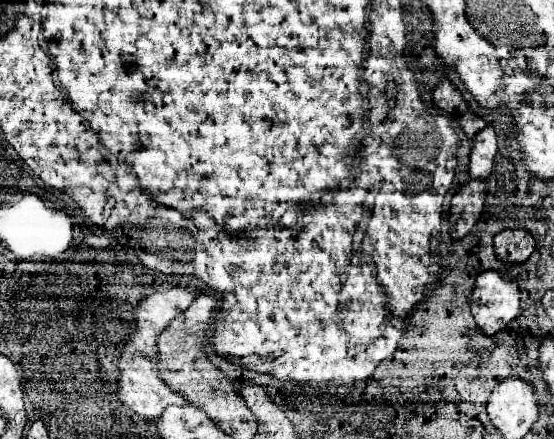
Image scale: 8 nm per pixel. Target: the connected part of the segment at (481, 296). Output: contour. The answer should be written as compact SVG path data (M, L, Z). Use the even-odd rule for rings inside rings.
M484 271L476 277L470 311L480 331L484 335L494 335L522 313L520 289L510 277Z

